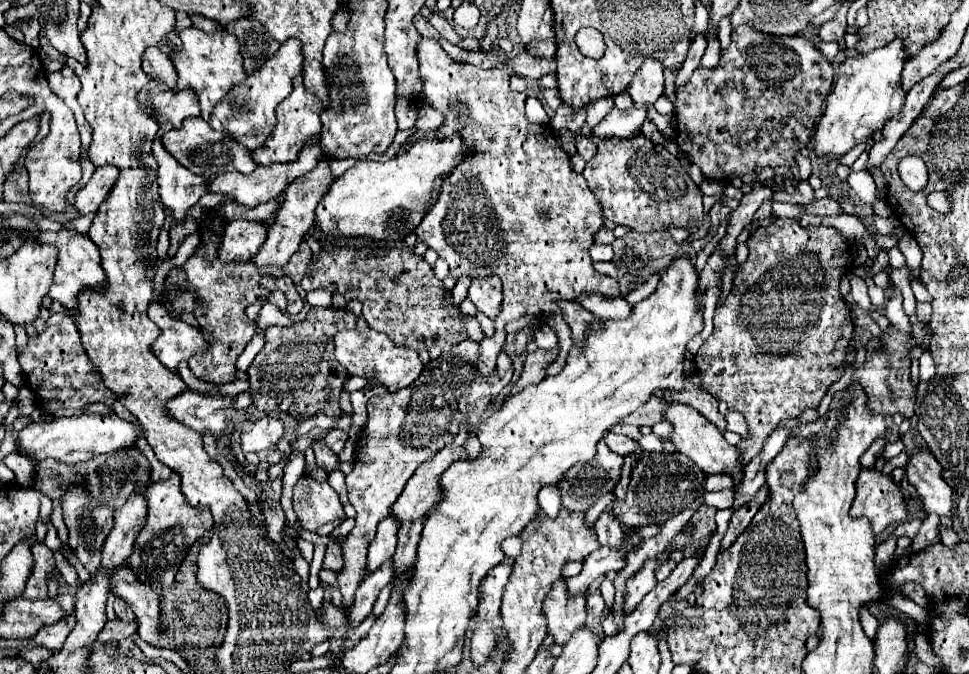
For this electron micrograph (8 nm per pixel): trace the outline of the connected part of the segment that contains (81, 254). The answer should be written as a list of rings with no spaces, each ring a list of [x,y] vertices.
[[[60,230],[60,232],[40,232],[38,236],[40,242],[50,242],[58,248],[58,264],[56,264],[56,272],[54,272],[54,282],[50,286],[50,298],[62,302],[62,306],[66,306],[68,310],[76,310],[78,306],[78,296],[84,290],[92,290],[98,288],[102,290],[106,284],[106,274],[100,266],[100,252],[98,246],[80,232],[74,230]]]

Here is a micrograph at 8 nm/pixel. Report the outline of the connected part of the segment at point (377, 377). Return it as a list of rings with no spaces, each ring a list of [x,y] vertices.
[[[372,328],[340,330],[334,336],[334,358],[348,370],[350,376],[362,376],[376,386],[384,386],[388,392],[398,392],[400,388],[412,384],[424,368],[416,350],[396,346],[386,334]]]

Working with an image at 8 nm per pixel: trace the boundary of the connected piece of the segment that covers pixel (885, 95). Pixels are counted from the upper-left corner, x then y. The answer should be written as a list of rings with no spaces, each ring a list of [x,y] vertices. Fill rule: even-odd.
[[[900,38],[884,48],[872,50],[864,56],[848,58],[840,64],[838,78],[826,98],[824,114],[820,116],[814,138],[812,152],[818,158],[832,156],[840,158],[850,152],[856,144],[866,142],[876,130],[880,130],[892,116],[896,116],[904,106],[904,90],[900,84],[900,72],[908,62],[908,54]]]

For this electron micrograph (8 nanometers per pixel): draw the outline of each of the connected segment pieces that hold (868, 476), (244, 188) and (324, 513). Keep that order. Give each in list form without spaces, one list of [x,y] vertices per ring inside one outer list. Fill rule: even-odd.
[[[870,468],[870,470],[862,470],[860,478],[856,480],[856,498],[852,502],[852,516],[854,518],[866,516],[870,520],[872,532],[880,534],[892,522],[906,522],[906,518],[908,518],[908,506],[904,504],[900,488],[892,482],[892,476],[884,474],[884,472],[878,474],[876,468]]]
[[[320,134],[316,138],[312,138],[312,142],[308,142],[308,146],[304,146],[304,150],[298,154],[298,160],[290,162],[290,164],[268,164],[268,166],[258,166],[252,174],[240,174],[240,172],[224,172],[220,176],[216,176],[210,184],[208,184],[208,192],[222,192],[222,194],[230,194],[236,198],[236,202],[254,208],[262,202],[268,202],[272,198],[276,198],[278,194],[282,194],[288,184],[304,174],[308,174],[310,170],[316,168],[316,164],[324,158],[324,152],[320,150]]]
[[[304,476],[294,486],[292,496],[292,508],[296,512],[296,518],[304,530],[314,532],[318,526],[344,516],[342,502],[338,494],[330,488],[328,482],[314,482],[312,478]],[[316,486],[316,490],[314,490]],[[322,486],[322,490],[318,490]]]

